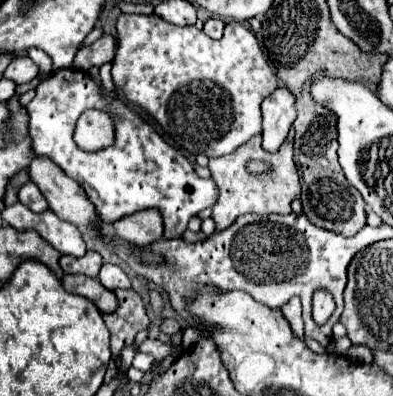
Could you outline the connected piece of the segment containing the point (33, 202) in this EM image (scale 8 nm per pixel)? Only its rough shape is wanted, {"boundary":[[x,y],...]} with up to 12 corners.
{"boundary":[[32,183],[20,187],[18,201],[42,213],[46,199]]}

